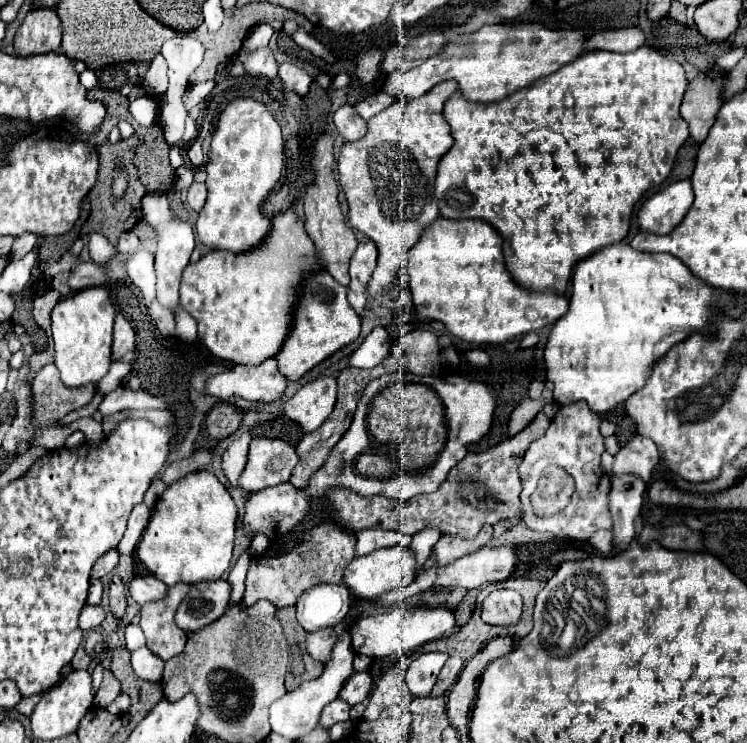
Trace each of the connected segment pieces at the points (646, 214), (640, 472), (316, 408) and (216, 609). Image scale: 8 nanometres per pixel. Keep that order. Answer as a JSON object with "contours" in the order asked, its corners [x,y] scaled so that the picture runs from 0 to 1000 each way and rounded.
{"contours":[[[[910,242],[889,256],[870,264],[857,285],[857,310],[873,315],[897,315],[913,296],[916,288],[924,283],[929,272],[929,258],[924,242]]],[[[849,587],[835,603],[827,606],[819,624],[819,641],[846,638],[870,651],[876,627],[881,624],[881,606],[870,590]]],[[[428,506],[407,517],[383,544],[380,557],[404,573],[407,581],[420,581],[444,557],[450,544],[450,509]]],[[[300,778],[257,786],[252,802],[246,802],[244,813],[236,821],[233,834],[249,851],[270,848],[300,826],[305,802],[308,786]]]]}

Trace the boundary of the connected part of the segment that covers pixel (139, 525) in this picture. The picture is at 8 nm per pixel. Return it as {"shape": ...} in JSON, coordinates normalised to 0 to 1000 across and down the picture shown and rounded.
{"shape":[[[195,678],[179,681],[179,686],[174,692],[174,700],[171,700],[171,708],[169,708],[169,716],[161,727],[161,732],[155,735],[158,746],[177,746],[179,743],[182,732],[190,724],[190,716],[193,716],[198,700],[201,700],[201,684]]]}

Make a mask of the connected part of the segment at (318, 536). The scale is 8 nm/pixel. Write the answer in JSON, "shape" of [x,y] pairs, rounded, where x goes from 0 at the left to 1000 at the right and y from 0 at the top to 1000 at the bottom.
{"shape":[[[431,705],[426,711],[412,713],[407,719],[407,729],[383,748],[337,751],[329,775],[329,797],[321,816],[332,818],[345,808],[361,808],[372,818],[380,818],[380,816],[394,816],[404,794],[412,794],[426,783],[463,789],[461,767],[474,754],[474,735],[477,735],[477,721],[469,713],[452,705]]]}

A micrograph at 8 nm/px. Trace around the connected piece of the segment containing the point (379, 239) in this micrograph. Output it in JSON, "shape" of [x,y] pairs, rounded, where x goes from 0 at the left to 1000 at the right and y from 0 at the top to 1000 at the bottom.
{"shape":[[[592,110],[565,132],[527,135],[493,162],[487,186],[466,191],[455,202],[455,250],[469,275],[466,299],[506,334],[506,355],[493,385],[495,404],[527,382],[549,334],[560,326],[565,310],[586,293],[581,264],[584,223],[608,191],[592,156],[592,143],[610,121],[610,110]]]}

